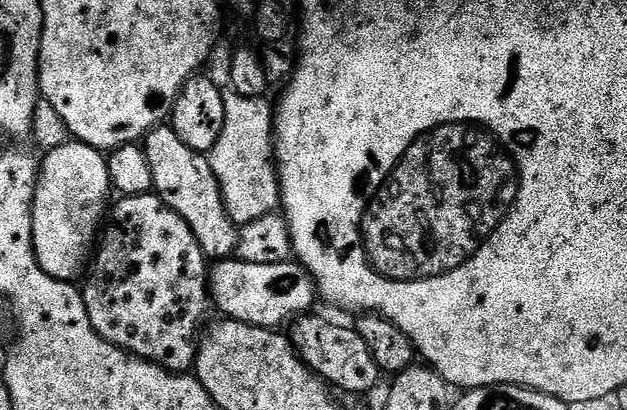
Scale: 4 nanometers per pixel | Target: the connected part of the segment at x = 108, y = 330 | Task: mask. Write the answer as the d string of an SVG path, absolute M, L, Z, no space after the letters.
M153 192L123 196L118 200L109 210L108 224L84 277L86 282L82 281L80 285L88 319L92 319L92 327L96 327L108 343L167 369L169 373L189 374L198 357L198 343L207 324L206 316L210 311L212 313L208 259L204 251L200 251L192 227L188 227L188 223L184 223L184 219Z

